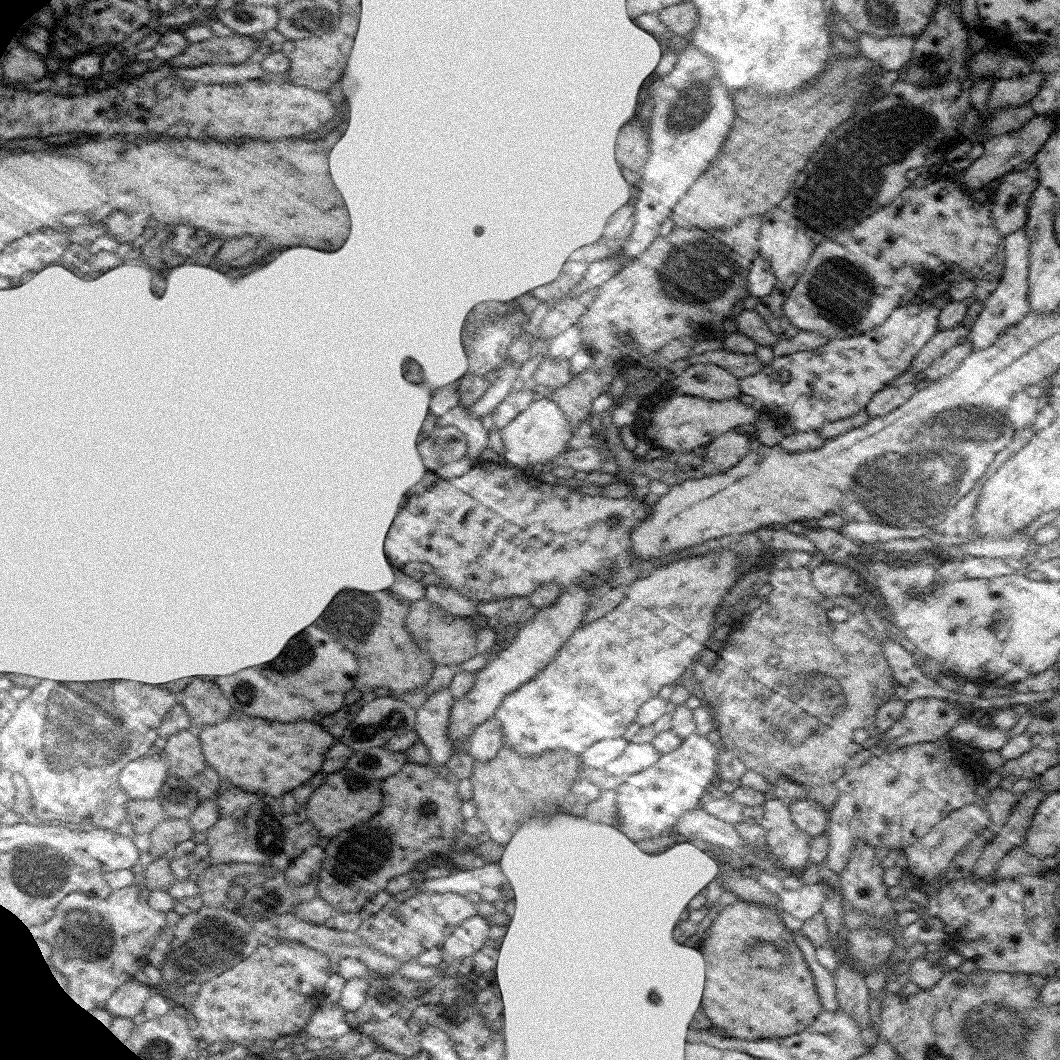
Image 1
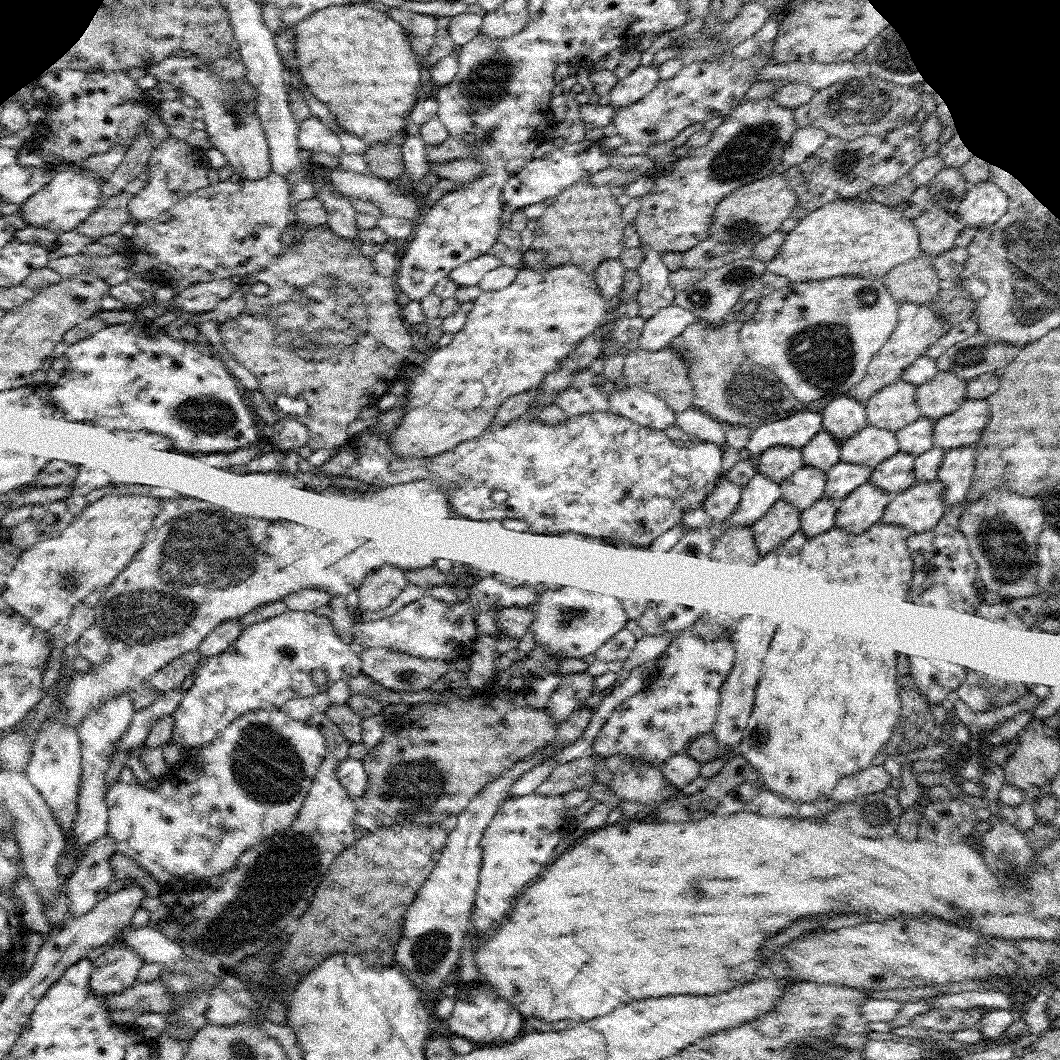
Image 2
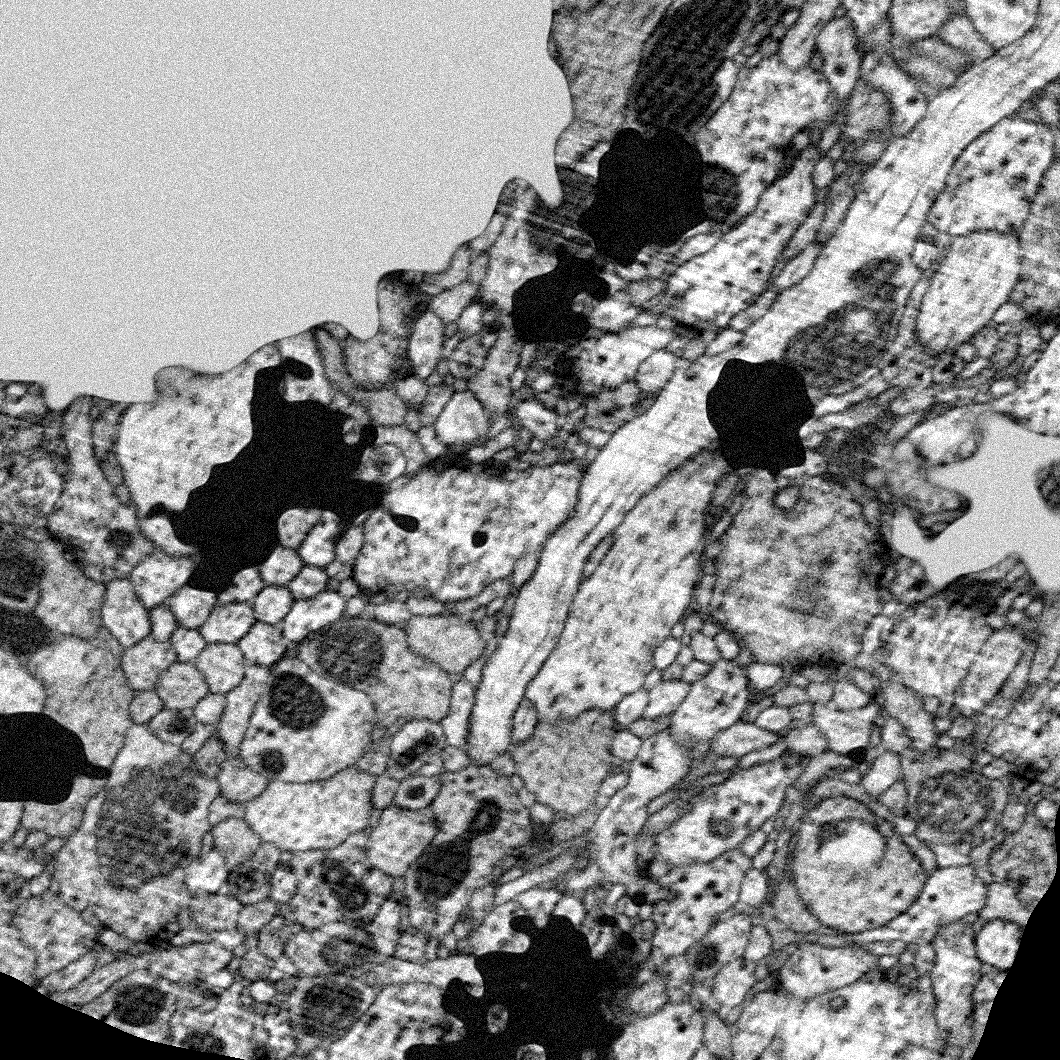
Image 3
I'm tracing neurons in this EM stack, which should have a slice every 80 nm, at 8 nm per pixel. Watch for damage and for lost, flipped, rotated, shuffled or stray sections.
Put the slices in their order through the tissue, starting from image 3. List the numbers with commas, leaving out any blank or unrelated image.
3, 1, 2

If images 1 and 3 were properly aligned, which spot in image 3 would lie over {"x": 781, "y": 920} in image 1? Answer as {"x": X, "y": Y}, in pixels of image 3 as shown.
{"x": 857, "y": 805}

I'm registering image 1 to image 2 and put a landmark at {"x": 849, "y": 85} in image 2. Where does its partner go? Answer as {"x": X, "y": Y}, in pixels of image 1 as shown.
{"x": 267, "y": 915}

